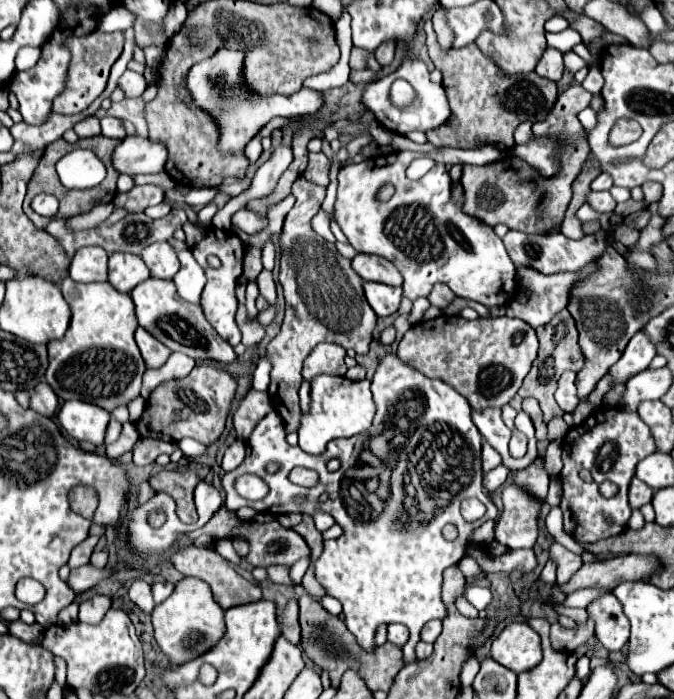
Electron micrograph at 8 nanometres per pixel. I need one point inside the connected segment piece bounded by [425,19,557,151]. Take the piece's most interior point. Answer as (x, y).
(486, 106)

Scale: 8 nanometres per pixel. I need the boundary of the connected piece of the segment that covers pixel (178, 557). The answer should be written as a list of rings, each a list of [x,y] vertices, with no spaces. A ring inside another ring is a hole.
[[[179,547],[173,555],[171,555],[171,563],[175,565],[175,569],[185,575],[185,577],[197,577],[201,581],[205,581],[211,591],[213,591],[213,599],[219,603],[221,609],[229,609],[235,605],[243,605],[243,603],[251,603],[251,601],[259,601],[261,599],[261,589],[243,579],[231,565],[229,561],[225,561],[217,551],[213,549],[203,549],[203,547]]]

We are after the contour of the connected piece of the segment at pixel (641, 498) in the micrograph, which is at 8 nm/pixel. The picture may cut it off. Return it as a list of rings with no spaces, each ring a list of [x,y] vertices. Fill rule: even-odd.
[[[633,477],[629,485],[629,507],[639,509],[641,505],[649,503],[651,497],[653,497],[653,489],[649,485],[643,485],[643,481],[639,481],[637,477]]]

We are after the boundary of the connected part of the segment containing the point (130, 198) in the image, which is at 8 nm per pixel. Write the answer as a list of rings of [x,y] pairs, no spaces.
[[[143,185],[143,187],[133,187],[127,193],[117,193],[113,199],[115,207],[121,207],[129,213],[143,213],[147,207],[157,205],[163,201],[163,191],[155,185]]]

